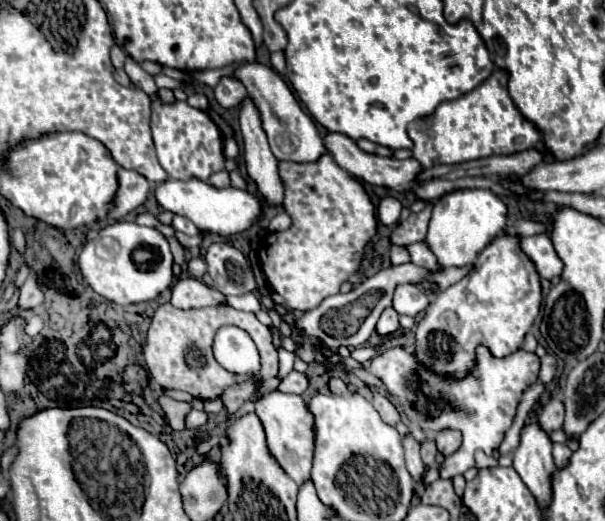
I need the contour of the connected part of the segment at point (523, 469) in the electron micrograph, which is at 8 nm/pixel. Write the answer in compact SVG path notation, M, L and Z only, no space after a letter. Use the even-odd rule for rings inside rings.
M537 420L523 426L521 442L513 452L513 468L539 500L539 504L549 504L549 480L555 472L555 462L551 456L551 438Z

